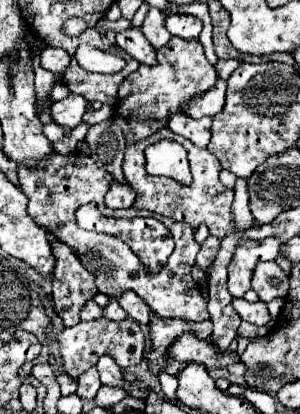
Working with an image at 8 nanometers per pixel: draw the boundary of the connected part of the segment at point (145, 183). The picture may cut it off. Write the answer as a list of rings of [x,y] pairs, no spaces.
[[[163,128],[159,130],[159,138],[171,138],[179,144],[183,144],[183,148],[187,150],[187,156],[189,156],[189,164],[191,164],[191,174],[193,174],[193,182],[189,186],[173,180],[173,178],[167,178],[167,176],[151,176],[147,174],[145,170],[145,148],[155,144],[157,142],[157,134],[151,134],[151,138],[145,138],[143,142],[135,142],[135,146],[127,146],[125,150],[125,160],[123,160],[123,174],[129,182],[129,186],[135,190],[137,198],[135,198],[135,204],[133,208],[135,210],[149,210],[149,212],[157,212],[157,214],[163,214],[167,218],[173,218],[173,220],[179,220],[179,222],[185,222],[189,224],[191,228],[197,228],[201,224],[207,224],[211,236],[217,236],[219,240],[233,232],[233,214],[231,214],[231,206],[233,206],[233,200],[235,200],[235,194],[233,190],[227,190],[221,182],[219,182],[219,172],[221,172],[221,166],[219,162],[215,162],[215,156],[209,154],[207,148],[199,148],[195,146],[191,140],[171,132],[169,128]]]

